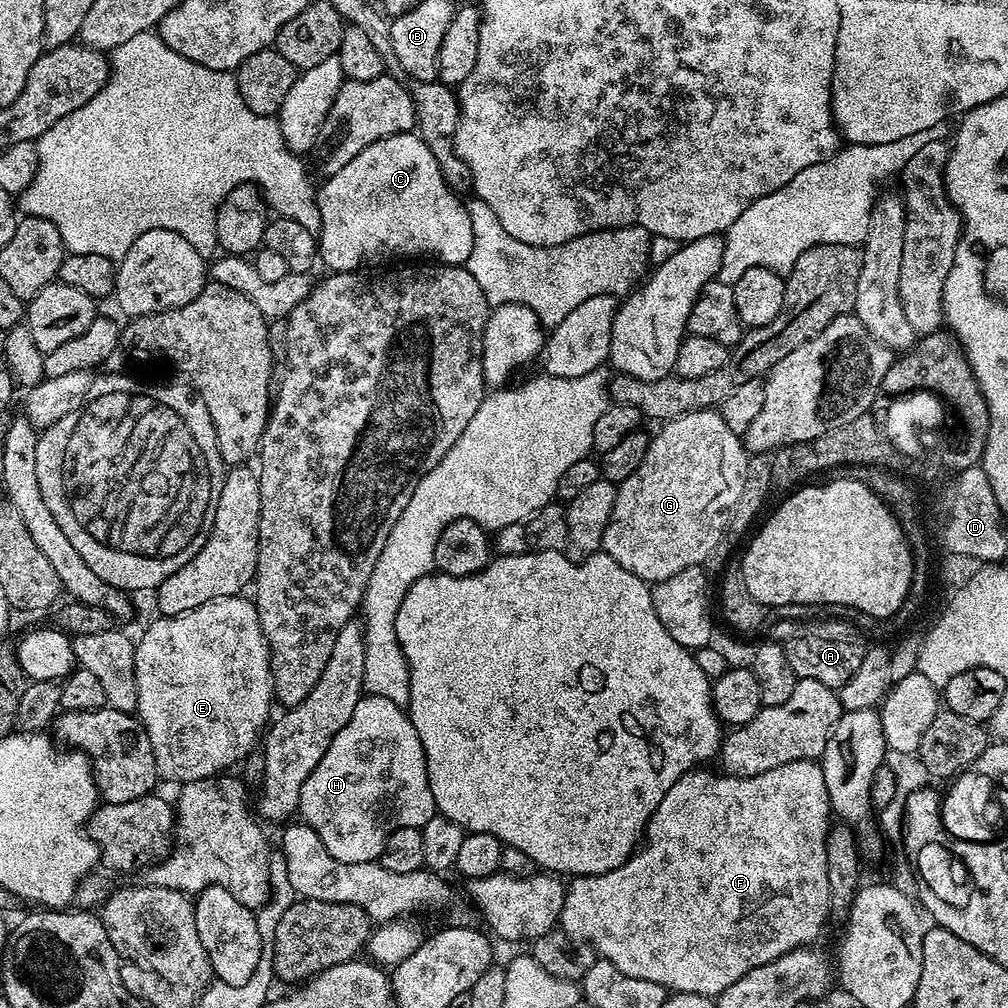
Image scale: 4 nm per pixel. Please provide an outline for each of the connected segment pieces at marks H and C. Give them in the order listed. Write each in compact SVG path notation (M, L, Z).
M361 695L358 706L354 706L354 714L350 714L350 722L334 734L326 754L322 754L318 766L310 770L310 778L306 778L302 786L298 812L303 823L312 827L318 838L322 838L326 851L338 858L338 862L347 864L379 861L382 846L386 846L386 838L390 838L395 828L424 828L426 822L437 815L436 803L434 794L430 794L422 738L418 738L418 730L414 730L414 722L407 711L401 705L390 702L390 698Z
M415 131L399 132L397 136L374 141L358 154L358 158L350 158L338 174L327 177L323 183L316 194L316 204L320 207L318 260L328 267L329 273L358 272L365 266L376 266L379 260L392 260L395 256L427 258L437 264L467 265L470 250L474 250L474 230L470 227L465 201L448 188L430 146L426 146Z

